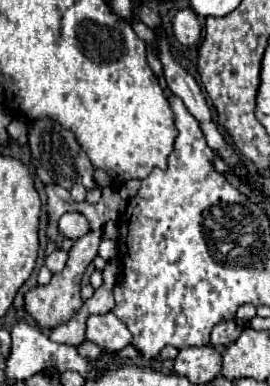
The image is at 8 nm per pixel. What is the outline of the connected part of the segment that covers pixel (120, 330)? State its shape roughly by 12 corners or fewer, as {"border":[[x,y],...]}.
{"border":[[110,311],[90,315],[86,339],[106,351],[130,345],[130,331]]}

